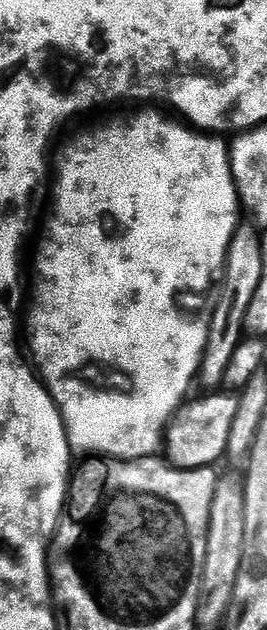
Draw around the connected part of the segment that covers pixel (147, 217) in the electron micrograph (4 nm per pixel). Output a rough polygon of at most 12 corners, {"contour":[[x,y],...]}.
{"contour":[[228,144],[64,149],[25,311],[72,452],[150,459],[207,343]]}

